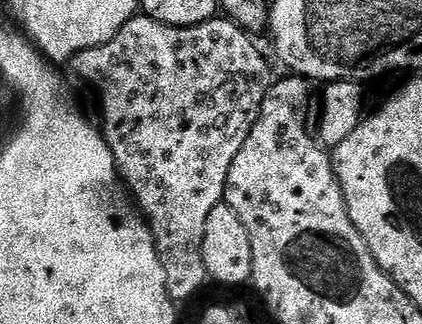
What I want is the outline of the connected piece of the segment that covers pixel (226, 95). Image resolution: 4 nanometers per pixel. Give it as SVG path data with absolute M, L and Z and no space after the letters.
M137 16L131 18L116 33L114 40L94 48L86 48L70 59L70 67L72 66L73 72L82 81L89 82L96 89L97 96L100 97L100 119L98 118L98 122L102 127L104 142L110 148L116 161L116 173L119 181L126 187L127 193L129 190L136 197L137 203L135 202L135 205L144 215L144 221L152 230L152 239L160 257L162 272L166 276L166 292L176 304L181 304L180 302L186 301L187 298L194 297L203 288L204 282L209 281L206 260L202 260L202 236L206 232L206 220L210 217L210 211L223 203L230 164L234 164L234 156L238 156L242 144L246 144L246 136L250 136L250 128L254 128L256 117L260 115L262 100L274 81L274 73L272 74L271 68L268 67L267 60L260 55L259 48L248 38L251 37L235 22L224 16L217 16L197 26L167 26L153 18Z

